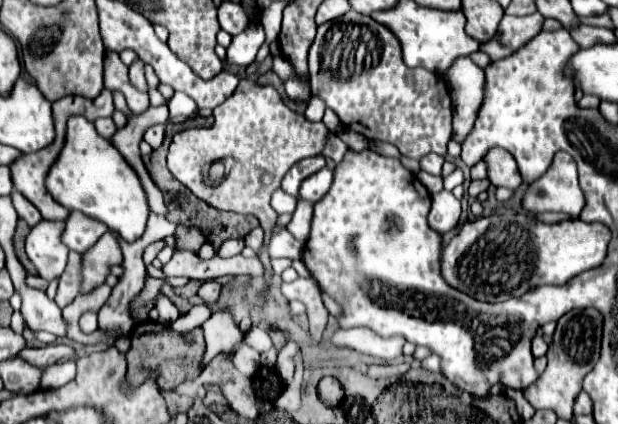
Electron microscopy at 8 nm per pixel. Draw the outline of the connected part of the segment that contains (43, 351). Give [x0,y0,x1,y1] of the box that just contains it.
[19,343,77,369]

